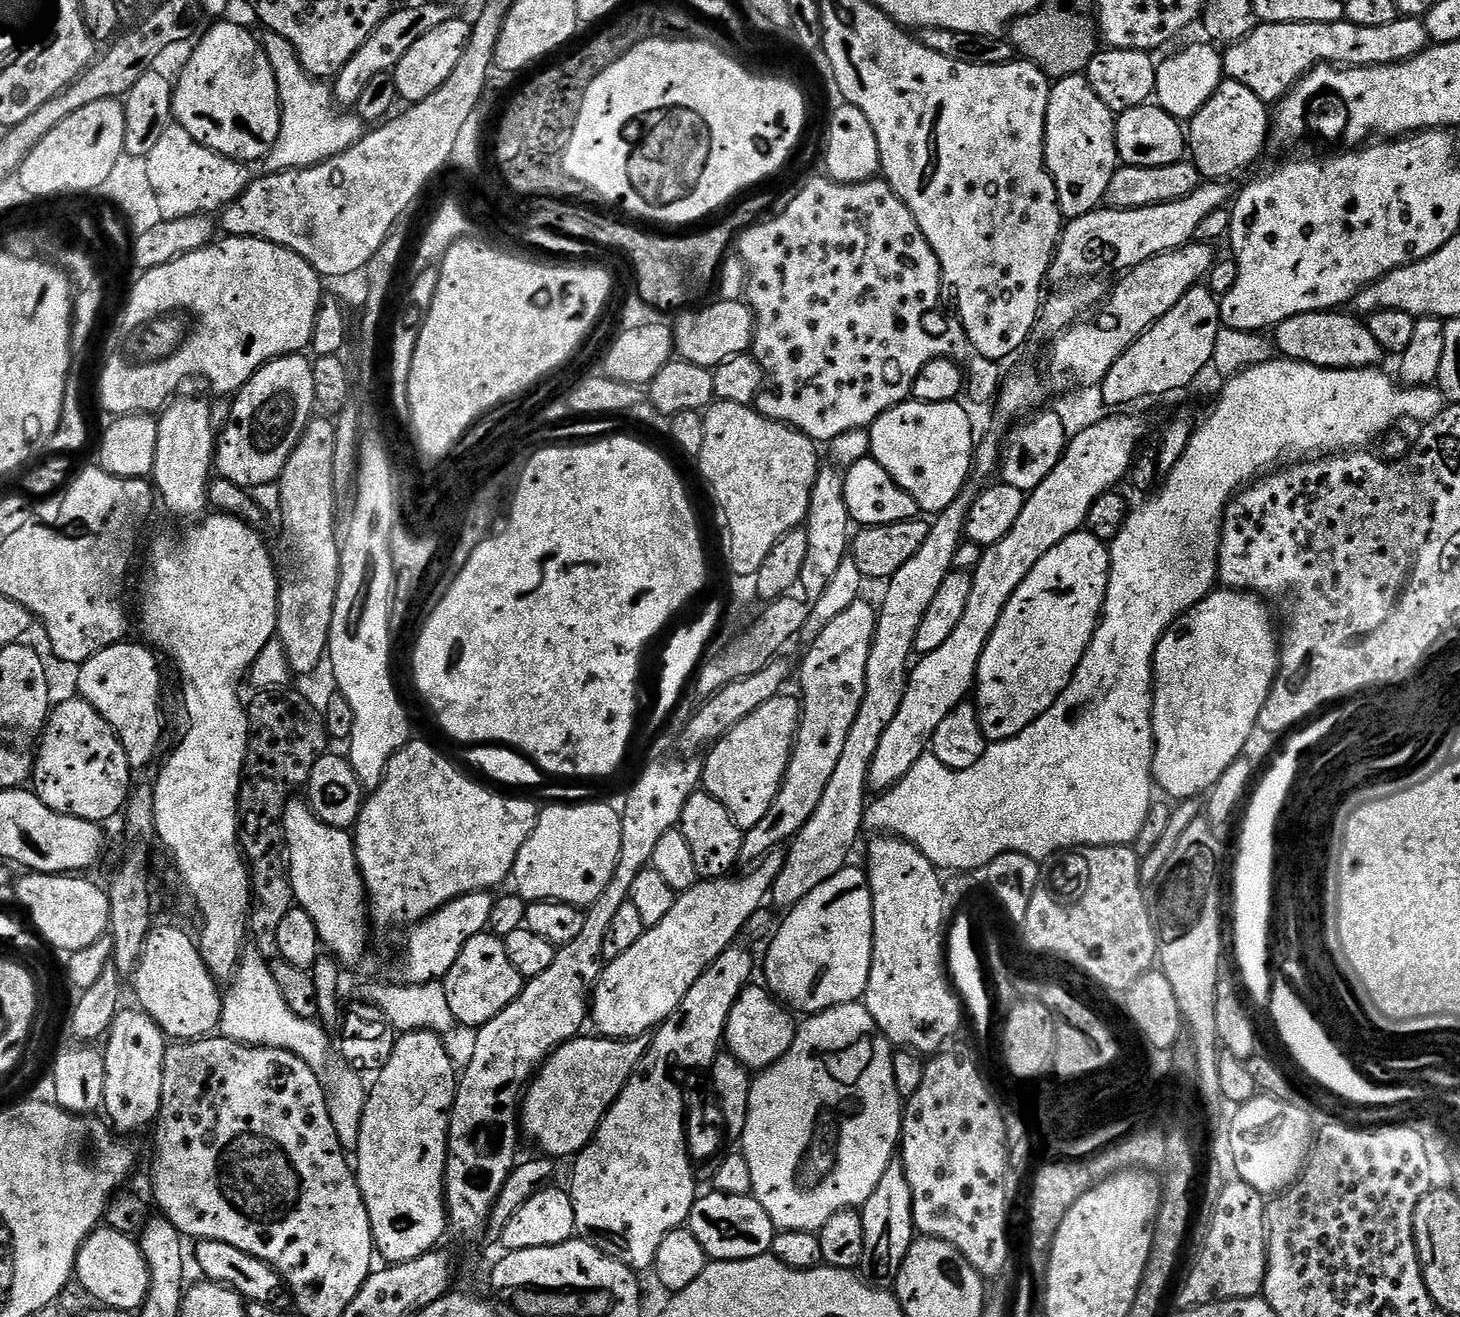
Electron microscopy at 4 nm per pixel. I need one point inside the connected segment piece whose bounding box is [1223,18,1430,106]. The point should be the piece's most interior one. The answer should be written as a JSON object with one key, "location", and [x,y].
{"location":[1274,57]}

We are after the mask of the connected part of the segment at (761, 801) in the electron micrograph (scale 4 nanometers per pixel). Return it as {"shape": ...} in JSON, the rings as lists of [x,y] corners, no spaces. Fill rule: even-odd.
{"shape":[[[788,695],[775,696],[770,698],[770,702],[758,706],[758,710],[754,710],[749,716],[739,720],[733,728],[729,728],[725,736],[720,737],[707,749],[708,757],[707,752],[703,757],[703,791],[722,802],[722,806],[726,806],[726,810],[732,815],[733,822],[742,830],[758,826],[758,822],[766,818],[766,810],[770,810],[788,769],[788,759],[792,756],[792,745],[796,739],[796,727],[800,724],[800,701],[795,695]]]}

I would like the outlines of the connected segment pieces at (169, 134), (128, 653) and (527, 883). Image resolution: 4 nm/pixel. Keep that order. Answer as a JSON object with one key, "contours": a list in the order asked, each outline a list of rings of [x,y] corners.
{"contours":[[[[173,124],[162,134],[161,140],[150,150],[150,154],[144,158],[146,174],[144,180],[154,189],[157,195],[158,210],[161,211],[164,220],[177,220],[203,214],[219,213],[237,200],[248,189],[254,176],[250,174],[251,168],[245,161],[230,159],[220,155],[208,147],[202,146],[197,140],[190,137],[185,128]]],[[[128,643],[112,644],[79,665],[80,677],[77,678],[76,684],[80,687],[79,695],[82,699],[90,702],[90,706],[94,706],[94,710],[98,710],[98,714],[102,714],[102,718],[106,718],[106,722],[116,731],[120,744],[126,750],[129,765],[139,770],[146,767],[155,756],[160,735],[164,732],[164,720],[160,717],[160,668],[156,665],[157,653],[151,647],[143,643]]],[[[596,803],[548,804],[545,812],[543,809],[537,815],[534,830],[522,850],[518,850],[516,864],[512,867],[515,891],[524,901],[558,900],[584,910],[606,890],[614,866],[620,861],[622,826],[617,809]]]]}

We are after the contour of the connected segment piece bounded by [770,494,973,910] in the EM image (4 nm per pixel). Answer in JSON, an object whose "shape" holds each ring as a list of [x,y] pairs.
{"shape":[[[961,494],[954,502],[950,502],[950,506],[946,506],[946,510],[931,521],[926,542],[922,542],[922,550],[918,550],[918,554],[914,554],[914,558],[910,558],[910,562],[906,562],[906,566],[902,566],[902,570],[895,572],[891,580],[887,581],[885,588],[888,589],[884,592],[884,601],[878,604],[876,633],[872,639],[870,658],[866,662],[866,690],[862,698],[862,706],[858,706],[858,718],[854,718],[854,726],[850,726],[850,734],[846,734],[846,746],[843,747],[842,754],[838,758],[838,766],[834,766],[834,774],[830,782],[826,782],[826,790],[822,790],[822,802],[818,802],[814,814],[810,814],[810,822],[806,822],[802,830],[798,830],[798,834],[793,836],[787,845],[784,865],[778,878],[773,882],[770,893],[770,900],[773,900],[771,903],[777,909],[778,907],[784,908],[783,910],[795,908],[802,902],[802,898],[806,898],[806,894],[810,894],[810,890],[818,890],[822,882],[834,878],[834,874],[838,874],[849,863],[848,855],[851,854],[852,847],[855,846],[856,839],[864,828],[866,807],[864,795],[870,792],[868,771],[872,765],[874,750],[878,750],[878,742],[882,742],[882,734],[886,726],[890,726],[894,714],[898,714],[898,706],[902,706],[904,687],[908,684],[910,671],[908,655],[913,655],[918,626],[922,626],[922,618],[926,618],[926,609],[930,606],[930,602],[934,602],[934,594],[938,594],[938,586],[942,586],[949,572],[953,571],[954,554],[965,535],[965,524],[972,502],[973,497],[968,494]]]}

